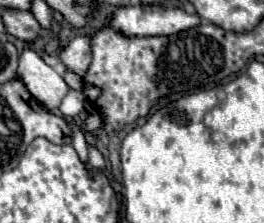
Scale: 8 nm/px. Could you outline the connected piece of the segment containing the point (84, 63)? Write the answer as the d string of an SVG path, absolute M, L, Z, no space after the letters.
M87 36L73 38L65 48L59 50L59 60L67 70L83 76L87 72L87 68L89 68L89 62L91 62L89 38Z

